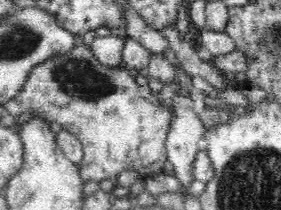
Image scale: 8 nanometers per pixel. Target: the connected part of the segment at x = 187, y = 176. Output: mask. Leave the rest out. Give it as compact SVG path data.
M178 90L171 100L175 121L168 132L165 158L172 164L174 176L185 192L195 179L192 166L200 152L198 141L204 137L204 130L197 119L198 104L190 99L188 91Z

